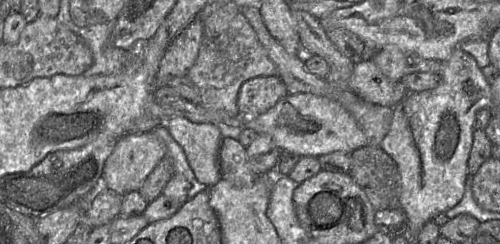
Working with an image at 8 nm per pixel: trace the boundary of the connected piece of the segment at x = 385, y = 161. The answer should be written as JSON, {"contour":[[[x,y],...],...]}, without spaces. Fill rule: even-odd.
{"contour":[[[363,146],[350,153],[348,174],[362,188],[376,211],[400,208],[400,176],[393,159],[381,148]]]}

